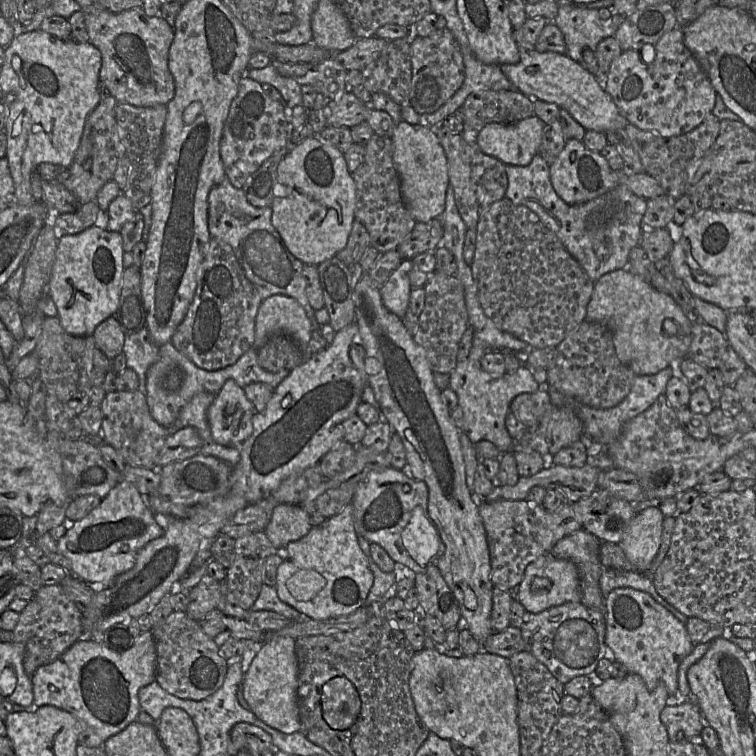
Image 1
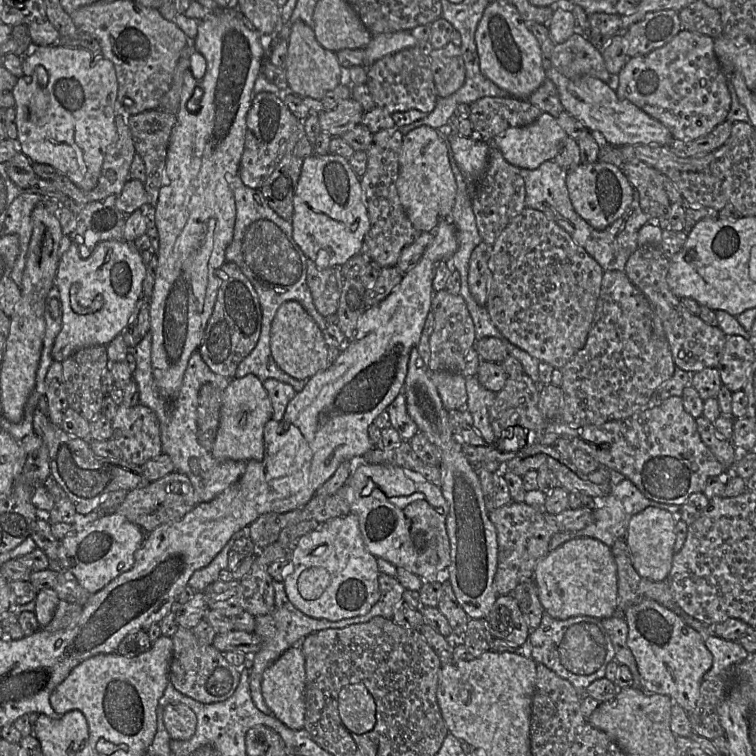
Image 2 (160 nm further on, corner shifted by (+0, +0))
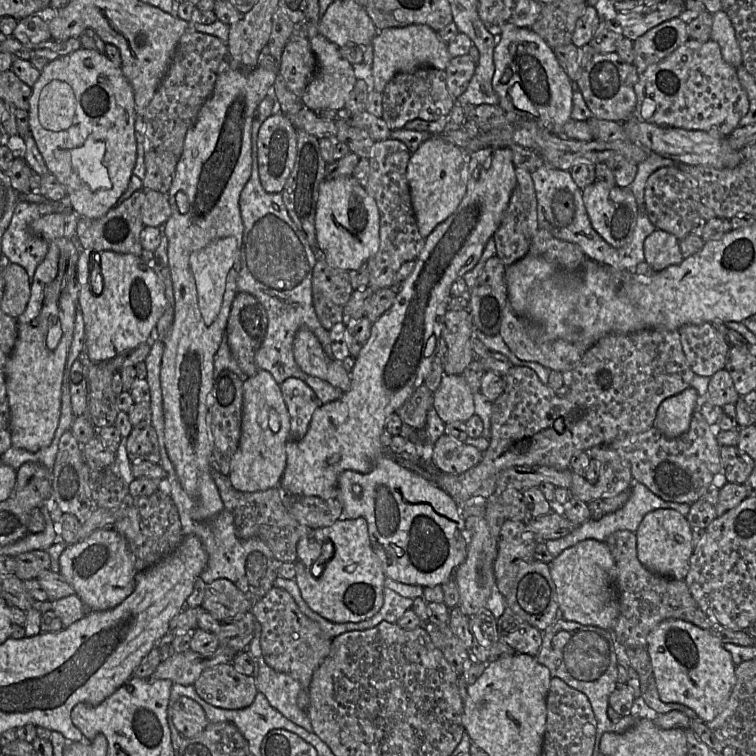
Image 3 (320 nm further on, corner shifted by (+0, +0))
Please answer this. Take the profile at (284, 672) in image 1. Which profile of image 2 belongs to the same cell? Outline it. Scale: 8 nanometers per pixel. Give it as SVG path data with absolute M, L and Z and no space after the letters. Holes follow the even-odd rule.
M295 645L283 652L263 674L261 691L266 705L279 721L292 730L304 729L305 723L305 659L302 649Z

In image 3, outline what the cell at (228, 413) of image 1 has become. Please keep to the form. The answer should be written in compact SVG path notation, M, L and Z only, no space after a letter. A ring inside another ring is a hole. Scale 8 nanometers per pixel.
M265 371L243 379L243 409L238 448L227 475L232 486L241 492L259 492L279 485L286 467L286 443L290 440L290 417L280 384Z

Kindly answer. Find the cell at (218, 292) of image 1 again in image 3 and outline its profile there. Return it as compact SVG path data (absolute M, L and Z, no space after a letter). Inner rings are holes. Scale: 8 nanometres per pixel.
M238 290L231 305L225 336L245 377L258 371L254 356L265 337L267 326L264 306L253 295Z

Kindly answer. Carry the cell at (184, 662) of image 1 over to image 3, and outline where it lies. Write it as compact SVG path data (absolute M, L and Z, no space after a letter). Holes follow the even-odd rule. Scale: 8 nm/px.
M232 663L204 670L193 687L207 703L230 710L250 706L258 693L255 678L237 672Z

